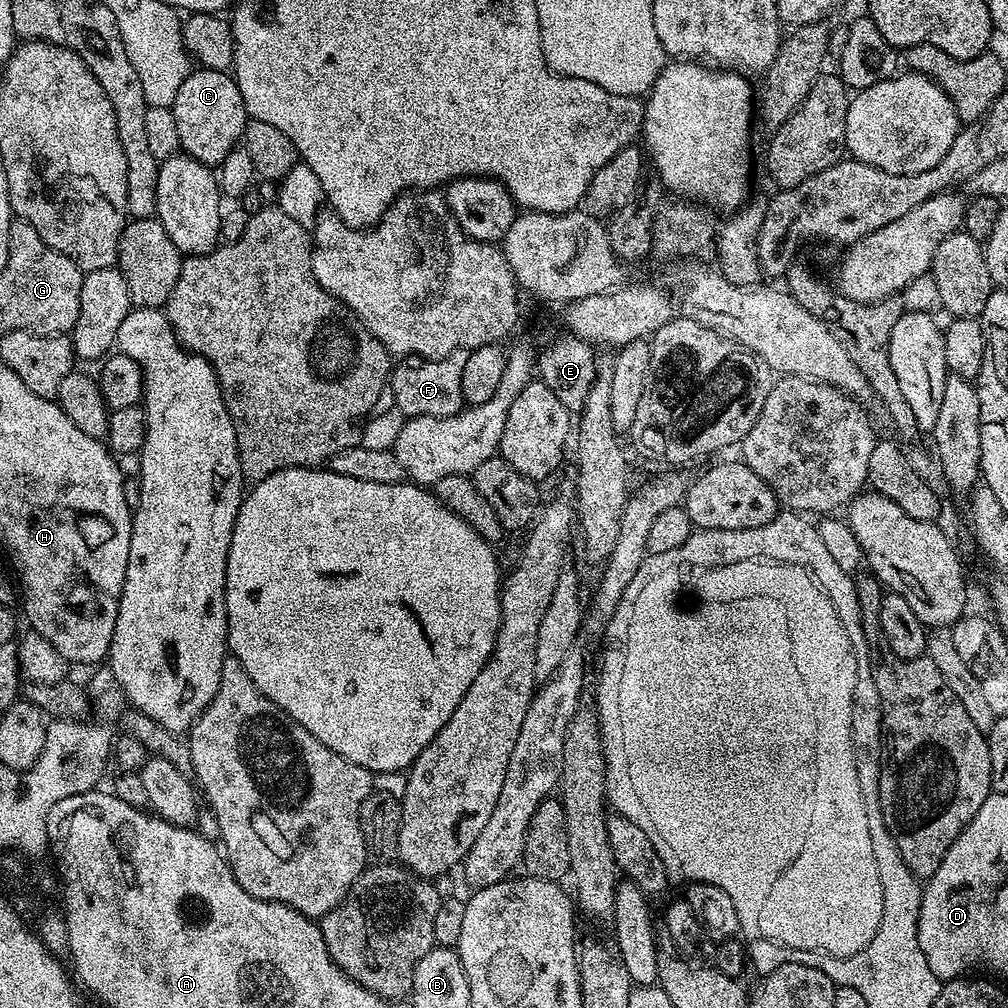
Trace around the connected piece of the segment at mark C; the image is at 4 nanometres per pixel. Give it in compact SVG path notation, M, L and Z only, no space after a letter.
M201 66L189 71L171 109L178 121L178 138L183 155L193 156L198 162L209 166L220 166L243 141L250 119L242 102L242 90L238 90L235 79L227 71L219 72Z

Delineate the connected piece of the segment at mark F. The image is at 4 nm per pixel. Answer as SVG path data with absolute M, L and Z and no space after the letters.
M456 348L449 356L428 360L424 356L406 356L395 361L390 372L390 396L401 417L453 416L465 407L462 394L462 369L468 361L469 349Z

